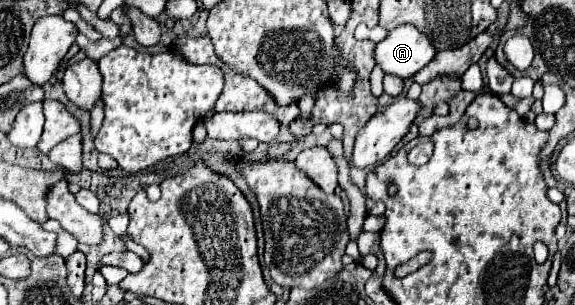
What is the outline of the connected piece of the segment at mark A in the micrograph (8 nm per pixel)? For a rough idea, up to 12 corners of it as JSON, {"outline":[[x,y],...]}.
{"outline":[[414,25],[376,45],[378,65],[410,79],[438,51]]}

